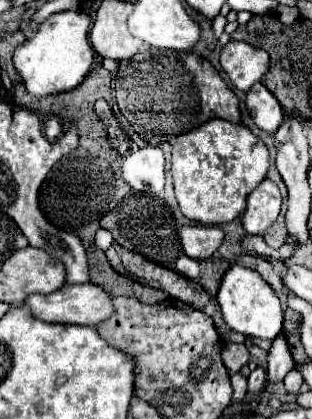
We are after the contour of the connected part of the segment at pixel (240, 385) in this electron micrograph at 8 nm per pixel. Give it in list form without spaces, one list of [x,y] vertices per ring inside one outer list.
[[[234,373],[232,375],[232,387],[234,387],[234,399],[232,399],[232,403],[238,401],[238,399],[242,399],[246,395],[246,381],[248,379],[242,373]]]

